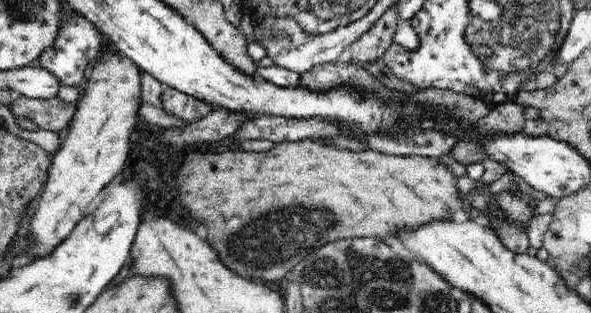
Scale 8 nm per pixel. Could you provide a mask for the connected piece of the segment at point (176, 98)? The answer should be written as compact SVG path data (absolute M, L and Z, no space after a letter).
M166 86L161 94L161 106L165 112L189 122L198 121L213 110L212 105L207 104L205 100L199 100L169 86Z

